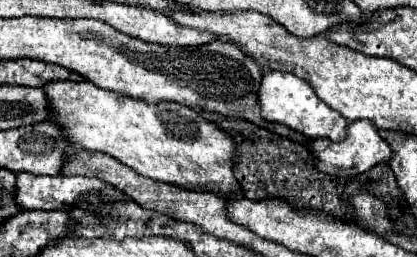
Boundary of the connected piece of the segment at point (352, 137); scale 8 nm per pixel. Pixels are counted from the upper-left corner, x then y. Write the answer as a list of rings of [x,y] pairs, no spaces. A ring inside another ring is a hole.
[[[354,121],[348,123],[346,139],[340,143],[330,143],[328,139],[316,139],[310,143],[310,153],[318,159],[318,171],[326,171],[328,175],[342,175],[346,171],[348,175],[364,173],[372,169],[376,163],[388,161],[392,157],[390,145],[378,135],[378,129],[368,121]]]

